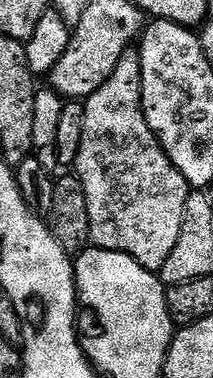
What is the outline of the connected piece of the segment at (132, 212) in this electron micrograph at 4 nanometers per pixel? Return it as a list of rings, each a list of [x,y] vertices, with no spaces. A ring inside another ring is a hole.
[[[139,49],[124,53],[118,68],[110,72],[110,80],[84,102],[82,144],[74,176],[86,192],[91,245],[97,250],[122,252],[142,268],[160,271],[178,244],[190,187],[146,124]]]

